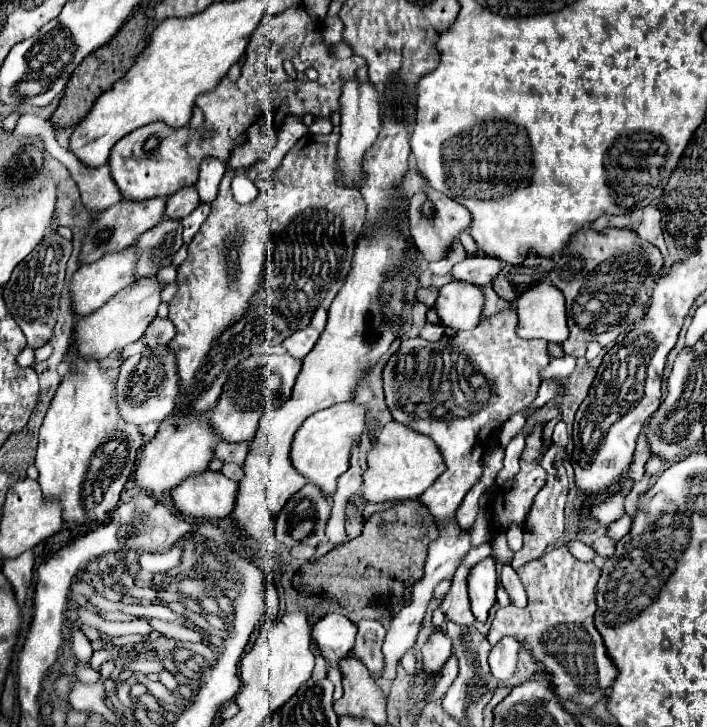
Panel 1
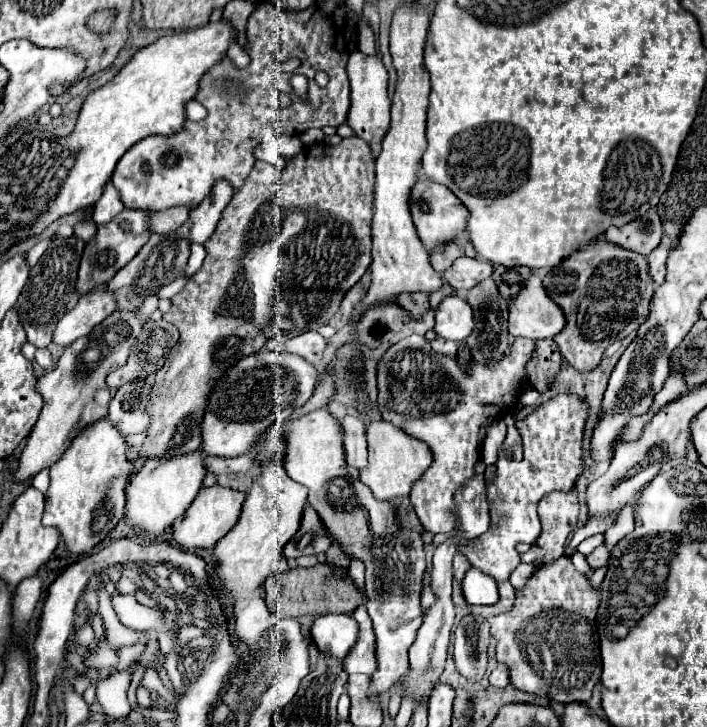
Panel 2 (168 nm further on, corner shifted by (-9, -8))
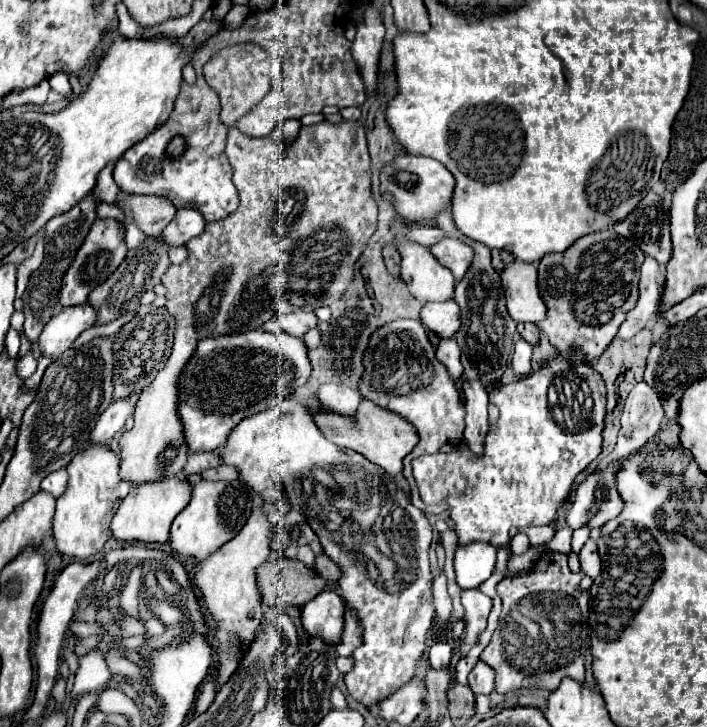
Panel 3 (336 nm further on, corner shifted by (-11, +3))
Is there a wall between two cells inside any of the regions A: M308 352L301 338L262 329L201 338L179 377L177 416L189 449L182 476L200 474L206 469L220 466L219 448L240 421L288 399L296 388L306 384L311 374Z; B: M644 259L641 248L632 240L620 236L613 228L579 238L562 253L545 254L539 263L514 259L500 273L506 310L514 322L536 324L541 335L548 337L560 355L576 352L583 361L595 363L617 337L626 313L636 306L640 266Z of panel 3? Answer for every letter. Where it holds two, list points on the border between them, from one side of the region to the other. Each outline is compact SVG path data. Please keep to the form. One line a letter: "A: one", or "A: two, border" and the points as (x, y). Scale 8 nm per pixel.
A: two, border (217, 451), (194, 451), (189, 453)
B: two, border (537, 263), (537, 289), (546, 310), (543, 318), (535, 323)

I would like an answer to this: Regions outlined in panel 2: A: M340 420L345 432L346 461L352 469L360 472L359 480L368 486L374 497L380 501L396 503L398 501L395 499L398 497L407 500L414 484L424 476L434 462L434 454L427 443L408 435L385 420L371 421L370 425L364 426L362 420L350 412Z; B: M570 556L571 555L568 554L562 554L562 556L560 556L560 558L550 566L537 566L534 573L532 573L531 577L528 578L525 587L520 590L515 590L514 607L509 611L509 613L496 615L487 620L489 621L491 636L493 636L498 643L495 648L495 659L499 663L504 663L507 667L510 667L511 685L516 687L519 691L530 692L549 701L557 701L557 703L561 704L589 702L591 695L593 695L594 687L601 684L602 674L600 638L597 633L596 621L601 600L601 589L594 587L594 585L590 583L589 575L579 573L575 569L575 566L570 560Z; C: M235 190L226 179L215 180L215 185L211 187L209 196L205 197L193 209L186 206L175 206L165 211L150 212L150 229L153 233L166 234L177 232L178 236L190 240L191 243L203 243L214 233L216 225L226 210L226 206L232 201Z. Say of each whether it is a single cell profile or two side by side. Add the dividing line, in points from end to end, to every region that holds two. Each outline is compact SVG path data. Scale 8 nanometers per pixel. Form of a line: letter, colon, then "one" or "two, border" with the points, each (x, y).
A: two, border (367, 426), (365, 429), (367, 466), (359, 471)
B: one
C: two, border (192, 209), (189, 212), (188, 219), (177, 232)

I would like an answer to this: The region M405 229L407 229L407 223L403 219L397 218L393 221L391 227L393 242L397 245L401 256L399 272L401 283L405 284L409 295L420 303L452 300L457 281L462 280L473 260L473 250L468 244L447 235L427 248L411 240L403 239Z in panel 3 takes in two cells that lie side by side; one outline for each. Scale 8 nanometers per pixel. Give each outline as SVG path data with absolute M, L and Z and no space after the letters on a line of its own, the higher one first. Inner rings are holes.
M397 218L393 221L391 227L393 242L397 245L401 256L399 272L401 283L405 284L409 295L413 296L416 301L420 301L420 303L452 300L455 285L457 284L454 275L448 271L448 268L436 261L436 258L432 256L427 247L413 243L411 240L403 239L402 235L405 233L405 229L407 229L407 223L403 219Z
M447 235L428 249L437 262L452 272L456 281L462 280L473 260L473 250L468 244Z

